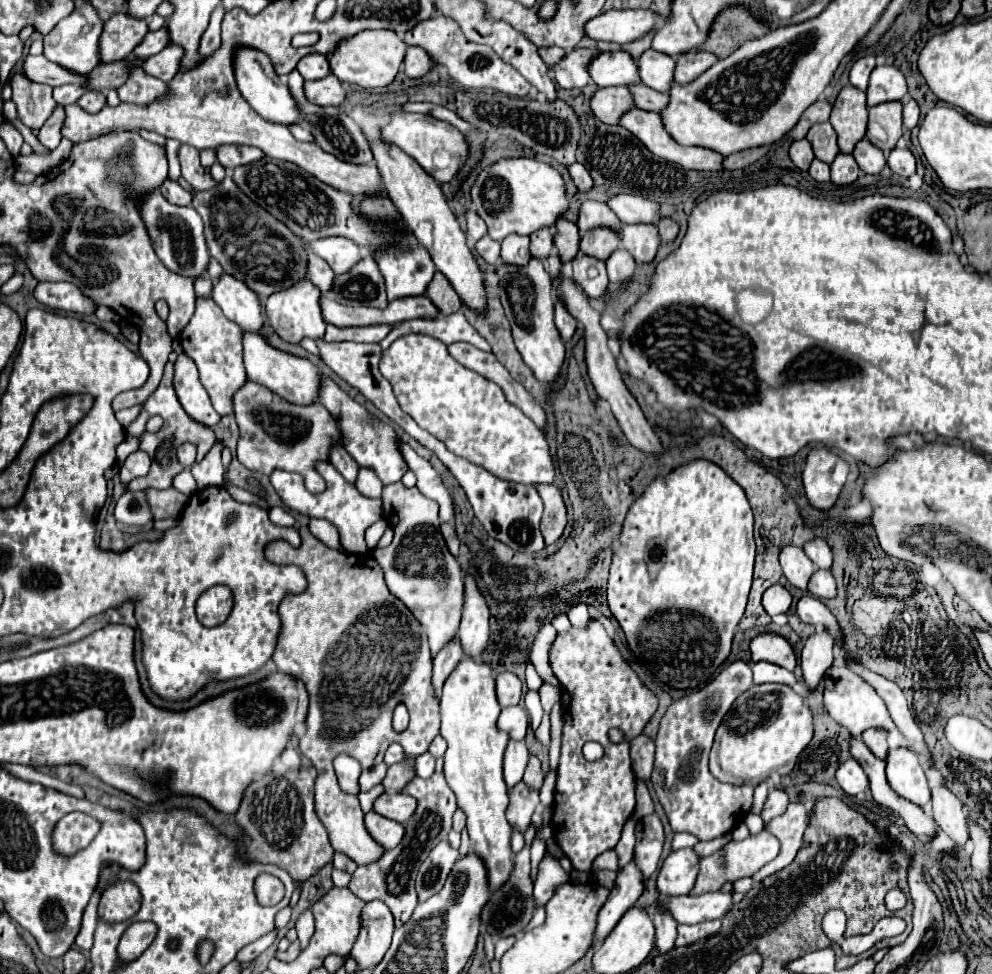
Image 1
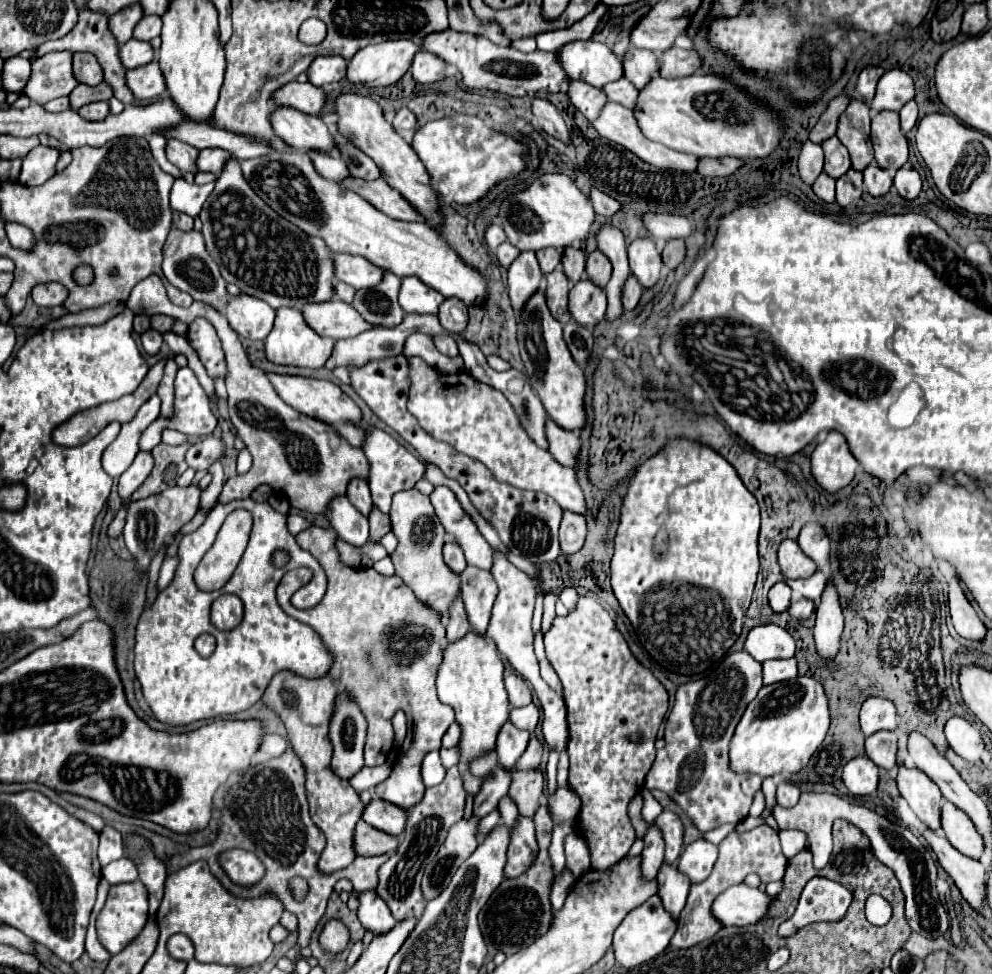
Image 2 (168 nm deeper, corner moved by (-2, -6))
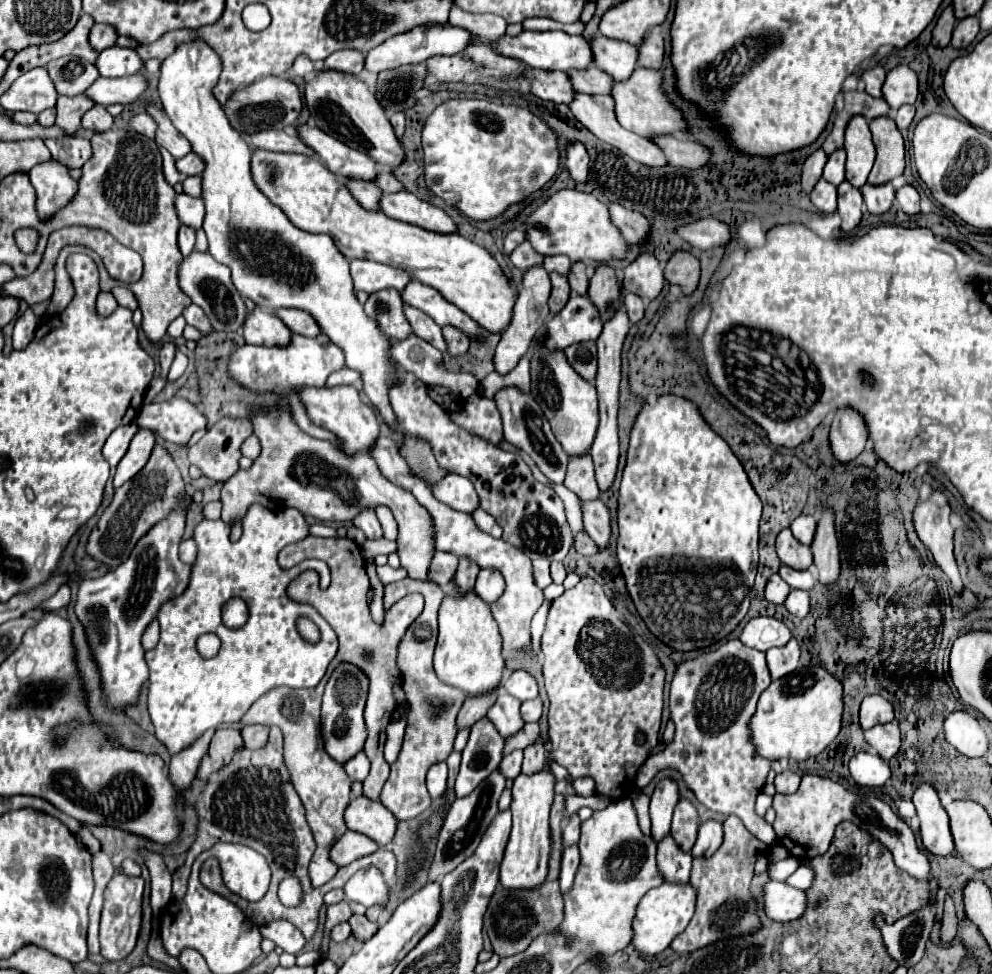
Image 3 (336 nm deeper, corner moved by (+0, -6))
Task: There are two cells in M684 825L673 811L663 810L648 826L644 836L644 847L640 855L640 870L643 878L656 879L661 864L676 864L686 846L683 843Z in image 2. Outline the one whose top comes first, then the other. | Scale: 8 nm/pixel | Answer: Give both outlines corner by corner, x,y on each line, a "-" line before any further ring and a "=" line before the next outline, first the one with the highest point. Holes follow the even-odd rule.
663,810
654,822
664,838
664,863
676,864
686,846
683,843
684,825
679,815
=
655,822
648,826
644,844
640,854
642,855
640,870
642,870
644,879
656,879
661,864
664,862
664,838

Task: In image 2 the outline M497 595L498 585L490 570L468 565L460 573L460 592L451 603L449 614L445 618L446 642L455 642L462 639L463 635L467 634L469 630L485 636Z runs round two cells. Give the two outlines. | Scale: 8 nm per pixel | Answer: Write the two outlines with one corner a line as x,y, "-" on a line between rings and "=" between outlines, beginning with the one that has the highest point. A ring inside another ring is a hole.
468,565
460,573
460,592
462,592
465,610
471,625
470,630
485,636
493,604
498,595
495,578
490,570
=
462,592
456,596
451,603
450,611
445,618
446,622
446,642
455,642
467,634
471,625
467,616

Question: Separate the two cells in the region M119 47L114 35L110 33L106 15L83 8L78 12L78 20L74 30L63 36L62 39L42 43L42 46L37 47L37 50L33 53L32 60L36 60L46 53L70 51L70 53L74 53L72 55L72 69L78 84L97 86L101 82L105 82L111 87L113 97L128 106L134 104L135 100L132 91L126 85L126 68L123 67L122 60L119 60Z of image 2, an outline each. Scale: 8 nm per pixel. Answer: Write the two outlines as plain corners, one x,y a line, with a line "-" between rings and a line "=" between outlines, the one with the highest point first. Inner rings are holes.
83,8
78,12
78,20
74,30
70,31
70,34
63,36
62,39
49,40
46,43
42,43
42,46
37,47
37,50
33,53
32,60
36,60
46,53
60,51
91,53
97,58
99,65
103,68
103,82
111,87
113,97
116,97
121,103
128,106
134,104
135,100
132,91
126,85
126,68
123,67
122,60
119,60
119,47
114,35
110,33
110,26
106,15
=
74,53
72,55
72,69
78,84
97,86
103,82
103,68
91,53

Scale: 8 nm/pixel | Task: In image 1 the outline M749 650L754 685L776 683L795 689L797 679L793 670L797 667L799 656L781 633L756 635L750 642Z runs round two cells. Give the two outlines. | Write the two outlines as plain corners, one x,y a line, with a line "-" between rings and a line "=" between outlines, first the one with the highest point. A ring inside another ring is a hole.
765,632
756,635
750,642
750,659
752,662
766,661
788,669
793,672
797,667
799,656
795,654
795,647
783,639
782,634
771,634
=
766,661
752,662
753,684
761,685
767,683
776,683
788,685
795,689
797,679
793,672
783,667
768,663

